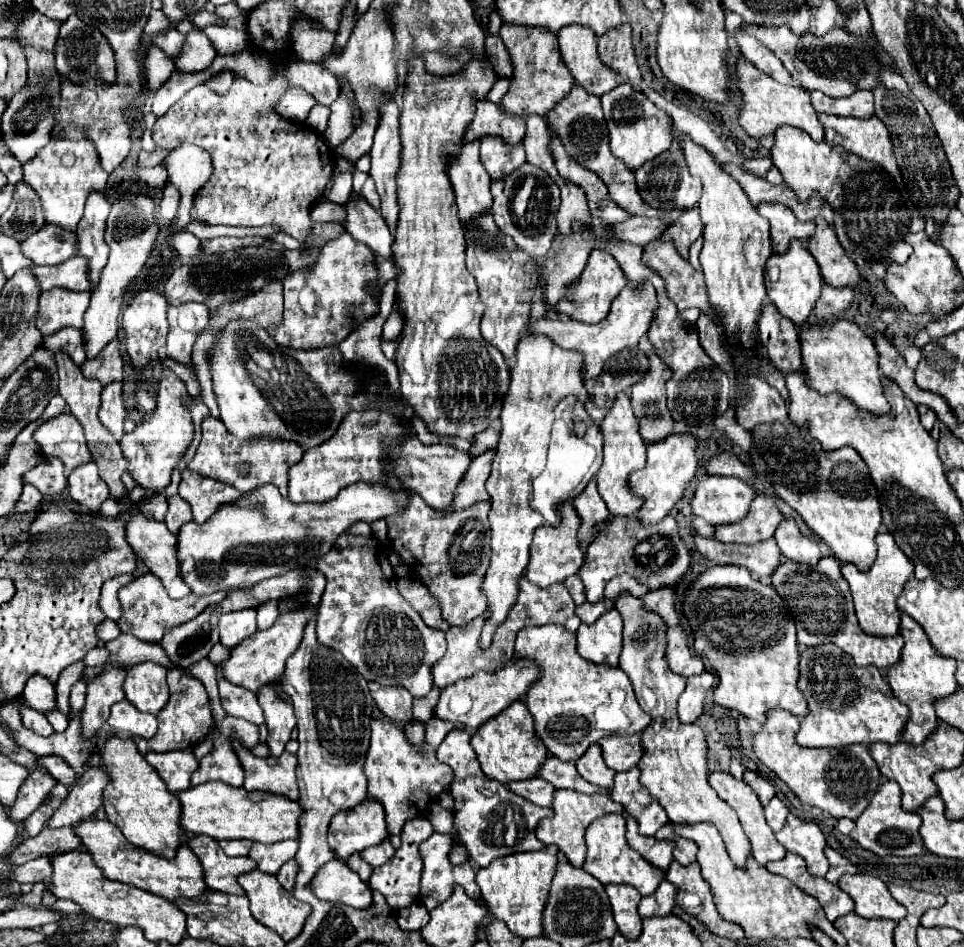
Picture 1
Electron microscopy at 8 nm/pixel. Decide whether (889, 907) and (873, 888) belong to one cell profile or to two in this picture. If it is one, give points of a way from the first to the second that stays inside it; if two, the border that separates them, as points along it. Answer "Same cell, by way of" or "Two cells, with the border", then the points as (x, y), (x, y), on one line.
Same cell, by way of (886, 900)

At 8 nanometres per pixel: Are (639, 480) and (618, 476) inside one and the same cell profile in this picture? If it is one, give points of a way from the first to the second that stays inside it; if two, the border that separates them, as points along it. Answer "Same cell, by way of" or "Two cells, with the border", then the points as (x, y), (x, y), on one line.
Two cells, with the border (642, 500), (638, 499), (637, 496), (633, 496), (632, 492), (629, 492), (628, 477), (630, 473), (633, 473), (633, 470), (643, 469), (645, 462)

